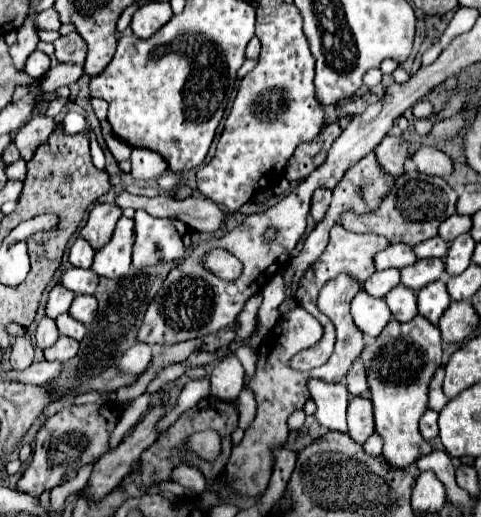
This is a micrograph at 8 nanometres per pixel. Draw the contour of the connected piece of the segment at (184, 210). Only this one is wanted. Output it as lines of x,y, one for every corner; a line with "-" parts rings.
121,192
115,200
117,206
121,208
143,208
145,212
149,212
151,216
157,218
169,218
169,220
181,220
185,226
193,228
199,234
213,234
217,230
221,230
225,226
225,214
223,210
199,196
191,196
191,198
169,198
165,194
159,194
155,198
147,198
147,196
135,196
129,192

